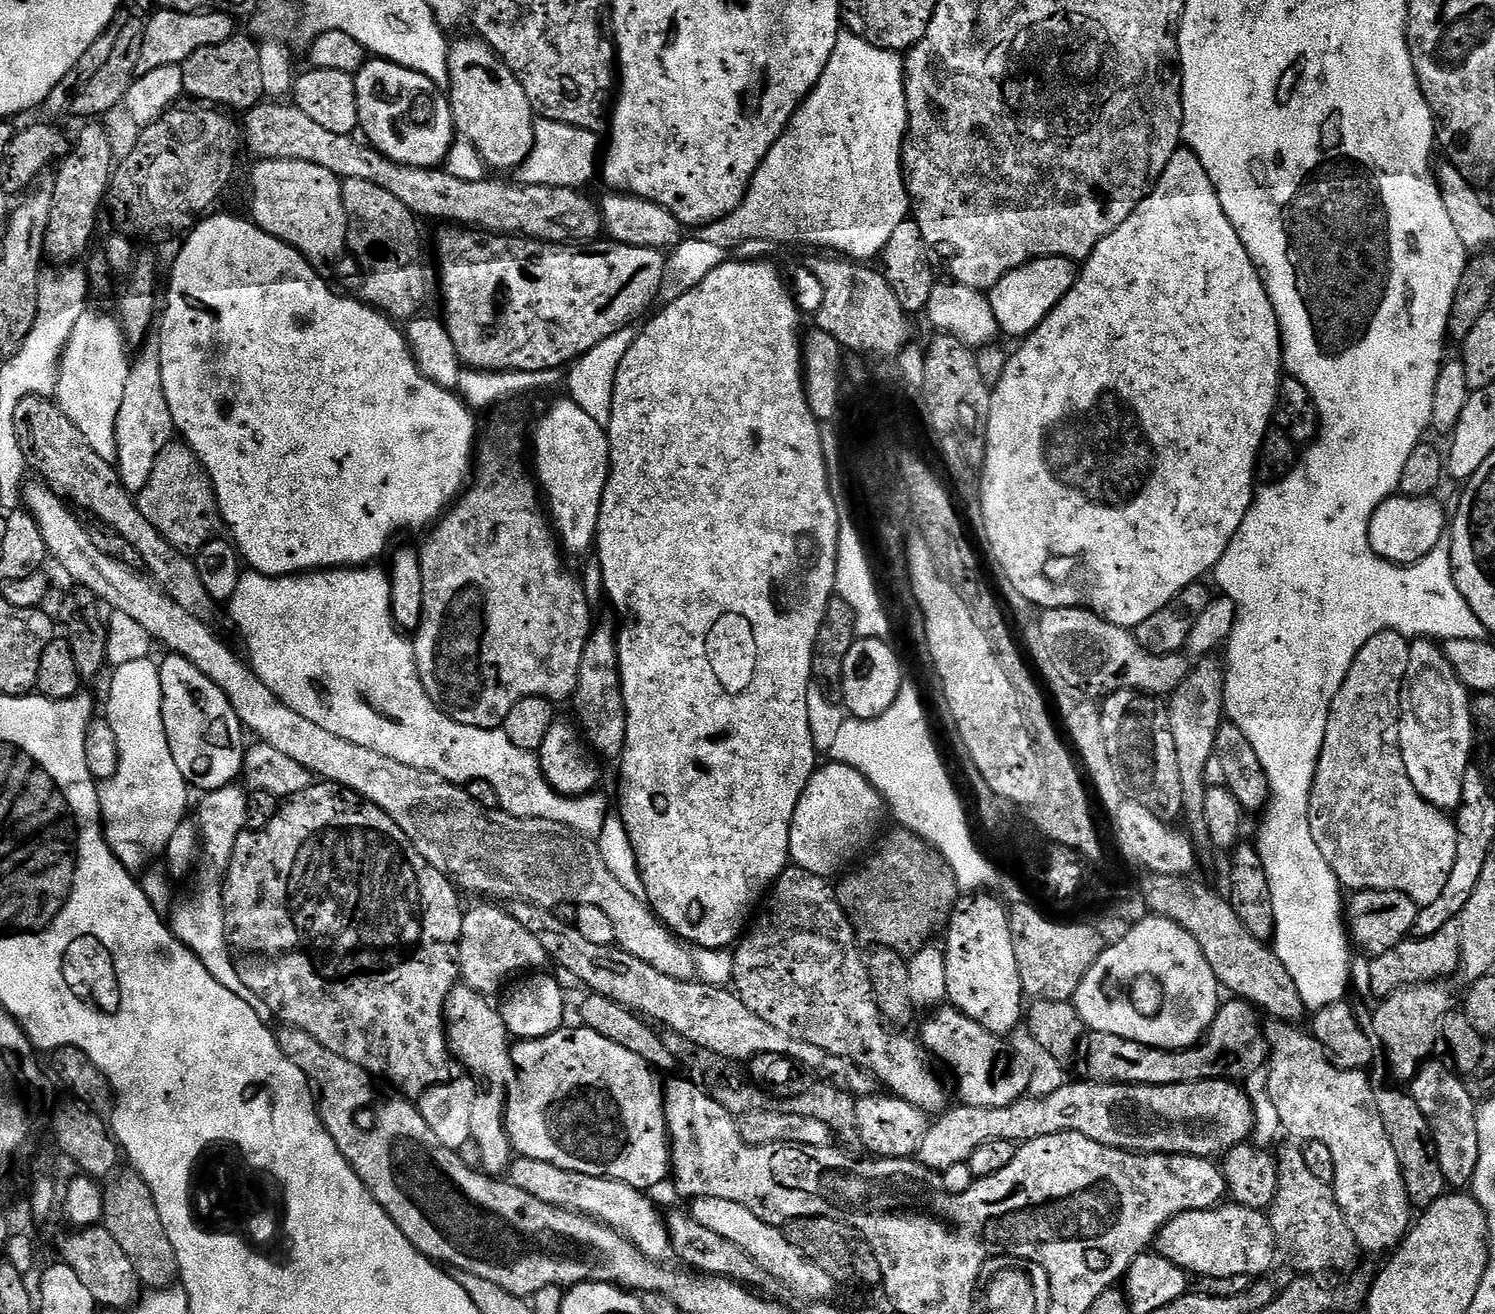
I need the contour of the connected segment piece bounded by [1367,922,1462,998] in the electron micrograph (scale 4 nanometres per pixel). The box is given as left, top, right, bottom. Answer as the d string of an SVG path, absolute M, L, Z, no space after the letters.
M1453 922L1442 926L1436 934L1420 939L1403 940L1394 950L1386 954L1371 957L1368 964L1368 984L1376 998L1383 998L1395 992L1397 988L1406 988L1410 984L1426 984L1448 978L1452 971L1460 968L1460 947L1462 934L1459 923Z

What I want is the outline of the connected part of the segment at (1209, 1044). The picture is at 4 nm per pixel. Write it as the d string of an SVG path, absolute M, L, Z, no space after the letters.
M1228 998L1221 1003L1220 1009L1216 1012L1214 1022L1204 1033L1198 1044L1193 1044L1190 1048L1155 1048L1146 1046L1142 1042L1130 1042L1130 1038L1118 1038L1118 1034L1102 1034L1101 1032L1092 1032L1086 1040L1086 1052L1088 1048L1088 1072L1091 1079L1102 1082L1103 1084L1149 1084L1150 1086L1166 1086L1167 1084L1189 1084L1190 1082L1202 1082L1203 1080L1231 1080L1233 1082L1247 1081L1248 1077L1261 1071L1268 1062L1268 1043L1264 1040L1264 1024L1260 1020L1261 1013L1256 1005L1249 1004L1247 1000L1239 998Z

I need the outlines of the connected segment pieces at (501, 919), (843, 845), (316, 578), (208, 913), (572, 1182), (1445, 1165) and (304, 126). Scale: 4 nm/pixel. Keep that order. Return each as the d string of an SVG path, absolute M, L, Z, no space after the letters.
M484 902L481 908L468 908L462 922L460 935L460 974L463 983L470 985L476 992L493 994L515 972L528 974L540 970L549 963L548 951L522 924L512 917L511 911L495 908L495 903Z
M835 762L825 765L812 773L794 810L788 855L795 867L832 878L847 860L854 859L872 839L877 839L876 831L886 817L886 801L858 770Z
M361 566L359 568L333 568L331 570L317 570L294 576L264 576L261 572L248 570L241 575L238 582L238 590L234 590L232 599L227 601L226 608L244 639L244 648L248 651L247 663L270 686L270 690L283 704L290 706L302 718L310 718L310 722L318 722L322 730L330 730L330 734L338 734L338 738L346 738L346 742L354 742L354 746L366 746L366 750L374 750L378 754L386 754L386 758L394 758L394 762L402 762L406 766L414 766L423 772L438 774L438 778L446 778L452 784L466 786L472 780L485 780L490 782L498 790L500 808L509 812L511 816L529 816L530 818L546 818L554 822L562 822L570 826L575 832L581 832L589 838L599 838L602 834L602 826L606 826L606 818L610 814L608 800L601 794L589 794L587 796L562 796L555 792L548 780L542 774L539 759L533 753L523 752L510 742L510 738L502 730L495 728L475 728L454 722L445 712L440 711L438 705L426 694L426 690L420 681L420 675L416 669L416 652L412 648L412 640L402 634L397 628L396 621L392 619L392 581L389 573L384 572L380 566Z
M160 864L151 865L140 878L143 886L143 893L150 901L150 906L158 912L160 916L167 917L168 925L172 932L172 936L176 940L182 942L205 966L207 973L220 986L230 991L230 994L237 995L253 1010L263 1025L270 1026L275 1023L273 1010L258 994L252 993L247 988L238 975L238 970L234 968L232 960L232 952L229 950L228 939L225 934L225 912L222 891L222 880L219 875L208 876L204 880L204 886L194 896L182 901L176 905L171 916L170 910L170 886L166 880L168 879L167 869Z
M516 1156L506 1173L509 1184L534 1194L542 1202L559 1208L569 1208L581 1216L592 1216L618 1234L622 1234L642 1254L657 1262L668 1262L673 1259L672 1239L668 1233L665 1213L656 1209L647 1191L630 1186L626 1182L611 1180L605 1176L578 1174L574 1170L562 1170L550 1162L538 1162L534 1158Z
M1436 1059L1421 1066L1410 1082L1410 1091L1414 1102L1418 1102L1418 1110L1426 1114L1445 1185L1452 1190L1464 1190L1471 1185L1478 1166L1478 1104L1466 1090L1464 1080L1447 1063Z
M269 102L258 103L258 104L254 105L254 107L252 109L250 109L248 111L245 111L243 113L243 116L242 116L242 118L244 118L244 124L243 124L243 120L242 120L242 144L243 144L243 147L246 149L246 152L247 152L247 148L248 148L249 154L252 155L252 156L256 156L256 157L252 157L252 158L255 158L257 161L261 161L261 160L297 160L298 162L314 162L314 166L322 166L322 170L330 170L330 174L334 174L339 180L341 180L341 182L346 181L346 180L361 180L362 182L370 182L371 184L373 184L373 186L379 186L379 188L381 190L387 190L387 192L389 192L390 194L394 194L394 198L398 198L398 202L402 202L402 206L406 206L407 208L409 208L410 211L414 215L416 215L417 218L423 218L424 219L424 216L425 216L425 218L428 219L428 220L448 220L448 221L444 221L444 222L451 222L453 225L456 225L456 226L479 226L481 229L487 230L489 233L492 233L492 234L503 234L505 236L522 236L522 237L525 237L529 240L542 240L546 244L583 244L585 242L591 242L591 241L594 241L594 240L601 239L602 233L605 231L604 218L603 218L601 209L598 207L597 201L596 201L596 204L595 204L595 202L592 201L590 197L584 196L584 195L588 195L588 194L585 194L583 191L580 191L580 190L577 190L577 189L574 189L574 188L559 188L558 186L538 186L537 184L521 184L519 182L513 182L513 184L507 184L507 182L504 181L504 180L491 180L491 178L485 178L483 180L475 180L474 182L462 182L462 178L454 178L454 174L450 174L448 171L446 171L443 167L440 167L440 166L437 166L437 167L434 167L434 168L414 168L412 166L402 166L401 164L399 164L398 162L394 162L390 158L386 158L384 155L382 155L381 152L379 152L379 150L377 148L373 148L373 147L369 146L367 143L365 143L365 141L363 139L357 138L355 135L347 136L346 134L333 134L333 132L331 132L330 130L326 130L324 127L321 126L320 123L314 122L306 114L302 114L302 110L298 110L296 108L295 104L293 104L291 102L285 102L285 104L268 104L268 103Z

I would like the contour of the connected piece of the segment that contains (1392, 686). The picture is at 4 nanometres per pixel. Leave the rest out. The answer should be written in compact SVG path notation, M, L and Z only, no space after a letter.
M1397 632L1374 634L1358 650L1346 682L1338 690L1330 706L1326 734L1316 763L1314 782L1310 790L1310 834L1322 850L1322 858L1330 862L1330 870L1345 889L1398 890L1417 906L1437 901L1449 881L1457 853L1458 834L1455 819L1447 811L1433 806L1414 790L1406 762L1400 753L1400 691L1410 662L1409 637Z

